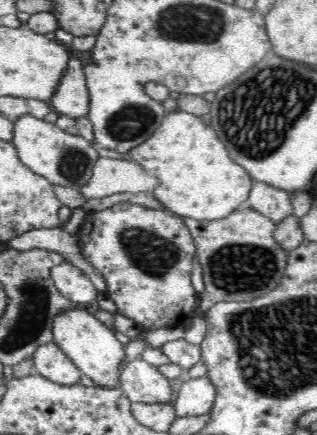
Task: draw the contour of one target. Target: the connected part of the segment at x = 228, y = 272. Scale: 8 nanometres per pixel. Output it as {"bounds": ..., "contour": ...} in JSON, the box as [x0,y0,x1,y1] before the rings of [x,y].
{"bounds":[180,206,288,315],"contour":[[[245,206],[232,211],[222,219],[198,221],[180,217],[194,238],[196,259],[202,267],[204,291],[196,299],[196,315],[212,307],[214,303],[237,300],[252,300],[266,295],[278,287],[288,264],[286,251],[274,241],[277,223],[259,211]]]}

